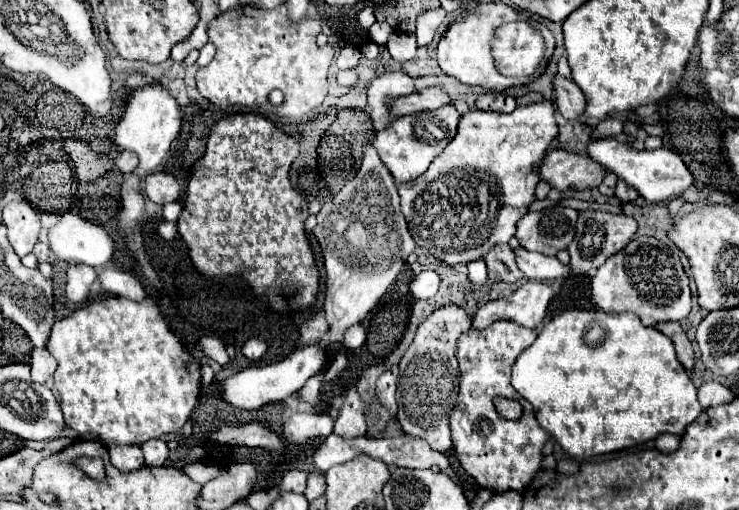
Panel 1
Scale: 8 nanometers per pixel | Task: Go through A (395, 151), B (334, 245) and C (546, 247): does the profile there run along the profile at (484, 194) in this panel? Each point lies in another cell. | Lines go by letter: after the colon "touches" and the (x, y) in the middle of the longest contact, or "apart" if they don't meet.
A: touches (435, 156)
B: touches (405, 218)
C: touches (517, 222)

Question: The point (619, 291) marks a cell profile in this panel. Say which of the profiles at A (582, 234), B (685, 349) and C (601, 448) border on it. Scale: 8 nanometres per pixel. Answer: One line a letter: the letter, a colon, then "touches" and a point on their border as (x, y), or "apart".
A: touches (612, 254)
B: touches (665, 321)
C: touches (638, 318)

